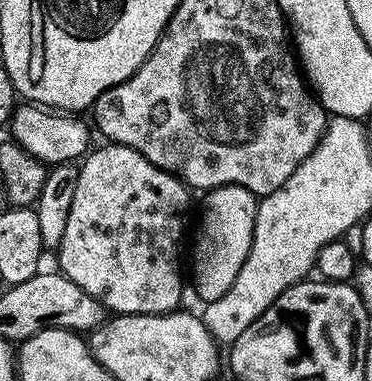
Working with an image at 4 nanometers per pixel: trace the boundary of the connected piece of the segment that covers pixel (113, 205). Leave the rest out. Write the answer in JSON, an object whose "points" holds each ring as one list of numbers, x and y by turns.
{"points":[[106,142,104,146,94,146,80,160,67,225,61,243,55,248,60,274,75,281,83,293,91,293,114,316,166,315,182,306,181,250,185,247,190,188,182,179,151,165,143,153,135,153,127,145]]}

